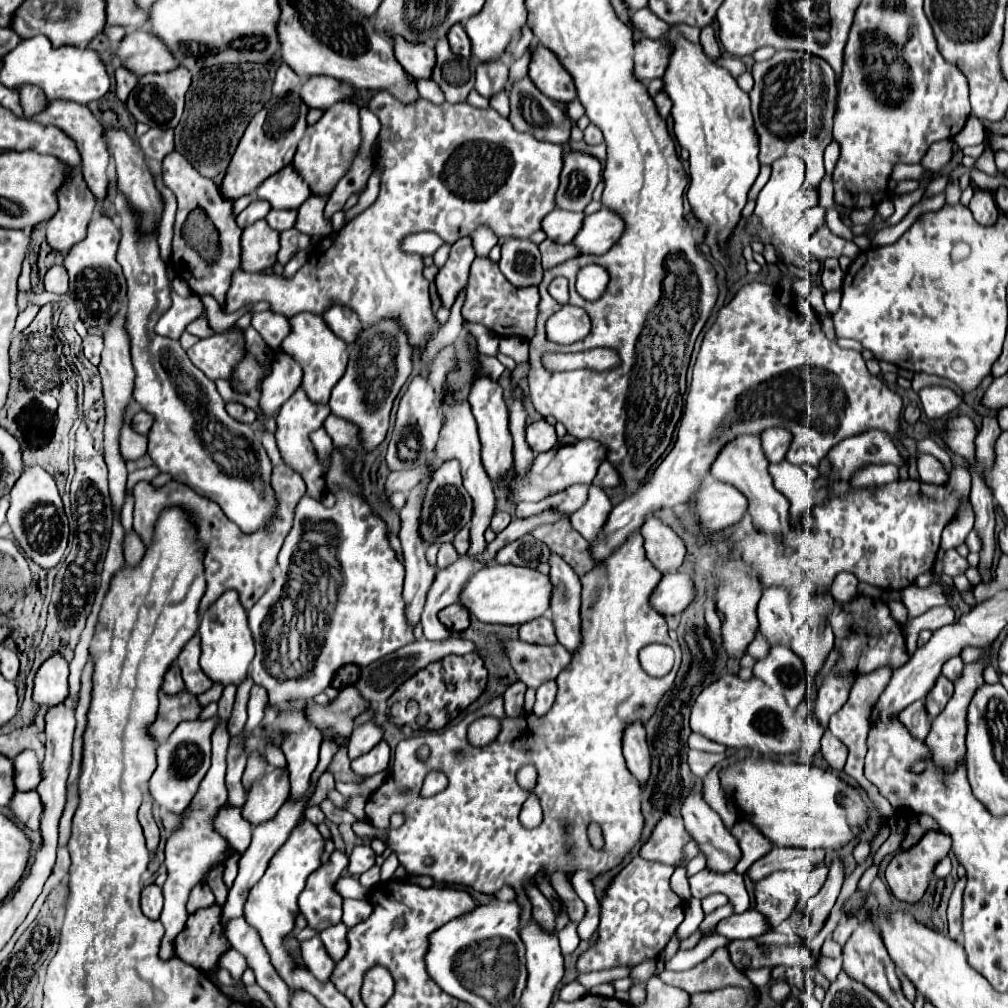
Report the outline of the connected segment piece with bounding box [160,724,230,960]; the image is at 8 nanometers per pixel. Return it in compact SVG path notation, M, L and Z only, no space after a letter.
M220 724L216 728L216 734L212 736L212 766L210 766L208 774L204 776L204 780L200 782L196 798L192 800L180 828L176 832L172 832L168 842L166 842L166 860L164 860L164 864L166 864L166 870L168 870L168 880L162 886L162 890L164 890L164 910L162 910L162 916L160 916L160 922L166 928L162 950L160 950L160 956L164 960L174 958L172 942L174 942L176 934L184 928L184 908L186 908L186 902L188 902L188 896L190 896L192 888L202 884L206 880L206 874L228 856L228 848L230 848L228 840L222 838L214 830L214 818L216 818L220 806L224 806L226 798L228 798L228 790L226 790L226 782L224 782L228 744L230 744L230 734L226 730L226 724Z

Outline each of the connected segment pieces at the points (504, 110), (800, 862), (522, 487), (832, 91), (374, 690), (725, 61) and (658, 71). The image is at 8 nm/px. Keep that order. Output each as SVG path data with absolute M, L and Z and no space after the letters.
M504 92L496 94L496 98L492 98L490 106L502 116L502 118L508 118L510 116L510 102L508 102L508 96Z
M774 846L768 854L764 854L760 860L756 860L748 868L746 874L756 884L756 882L760 882L762 878L766 878L772 872L778 872L778 870L800 870L804 866L816 866L816 864L810 862L810 858L806 858L806 850Z
M588 438L588 440L580 440L576 444L568 444L568 446L560 446L558 450L548 450L542 452L534 458L532 462L532 470L528 470L528 478L520 480L516 478L516 500L542 500L546 498L546 494L556 494L560 490L566 490L572 484L592 484L598 466L606 460L606 448L604 444L600 446L600 442Z
M780 50L766 62L756 62L752 68L754 88L750 92L752 100L752 114L754 126L760 138L760 164L770 166L774 160L794 154L800 156L806 164L808 184L818 188L824 176L824 148L832 142L832 116L836 110L836 74L830 64L814 54L808 52L794 52L794 50Z
M460 636L448 638L448 640L440 640L440 642L430 642L430 640L422 638L422 640L416 640L416 642L412 642L412 644L404 646L404 648L400 648L400 650L380 658L380 660L372 662L370 666L362 668L360 680L354 686L356 686L356 690L360 692L360 696L364 700L376 702L376 704L384 704L404 680L408 680L412 674L416 674L418 670L422 670L430 662L436 662L436 660L448 656L448 654L460 654L462 656L462 654L468 654L468 652L474 652L474 642L464 640Z
M730 56L730 58L721 57L716 62L720 64L720 66L726 66L734 78L738 78L740 74L746 72L746 64L744 64L740 58L734 58L734 56Z
M642 38L634 42L634 78L640 82L662 78L666 70L668 48L660 40Z

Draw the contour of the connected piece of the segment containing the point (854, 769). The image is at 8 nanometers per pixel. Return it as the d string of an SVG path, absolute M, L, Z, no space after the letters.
M880 666L878 670L870 672L870 674L862 674L854 680L852 688L850 688L850 696L848 696L848 702L842 706L842 710L838 710L832 718L830 718L830 732L848 746L850 754L848 754L848 762L844 766L844 772L850 774L852 778L856 778L870 794L870 798L874 800L874 804L882 810L882 812L892 812L892 806L878 794L878 790L864 778L862 770L864 770L864 754L866 754L866 736L868 736L868 714L870 714L870 702L876 702L876 698L884 692L886 684L890 682L892 678L892 668L890 666Z

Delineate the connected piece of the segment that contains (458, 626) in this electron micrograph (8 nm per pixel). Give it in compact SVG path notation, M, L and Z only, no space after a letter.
M460 602L440 610L438 618L440 618L440 622L444 626L448 626L454 632L462 632L462 630L466 630L470 626L470 612Z

